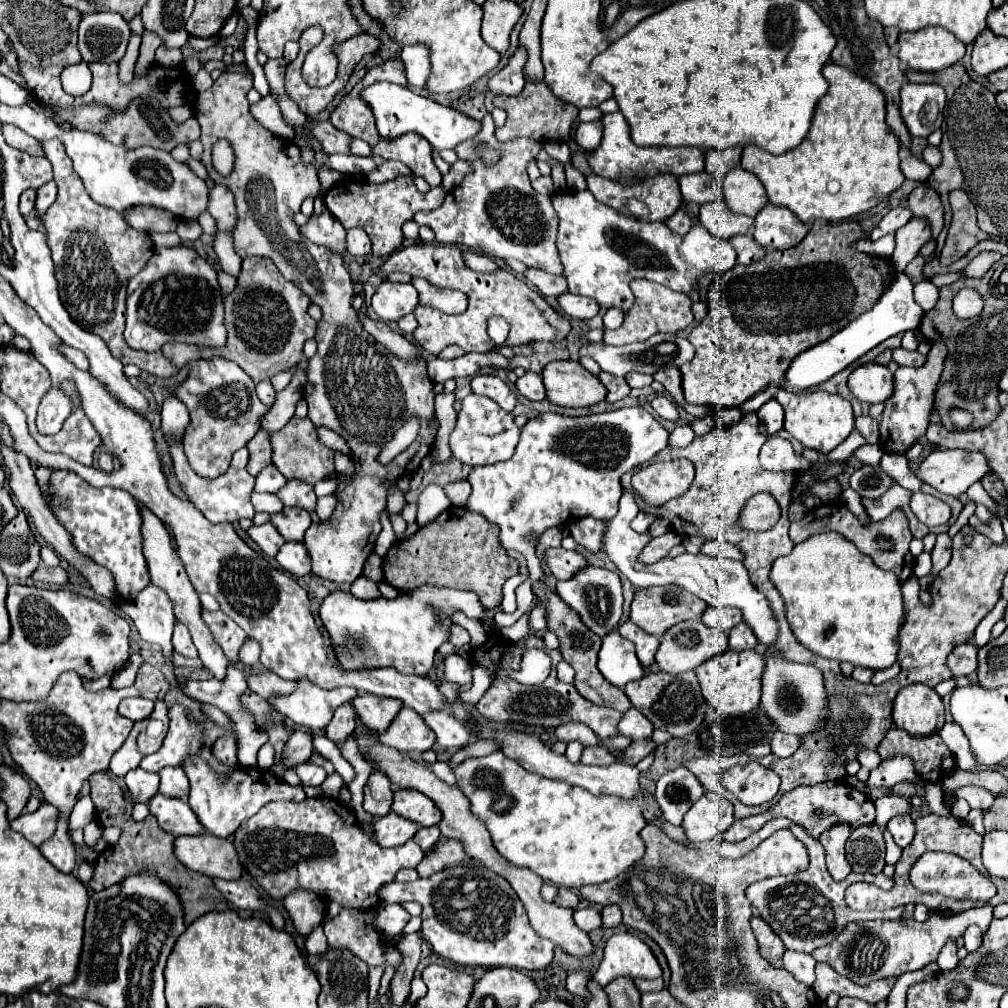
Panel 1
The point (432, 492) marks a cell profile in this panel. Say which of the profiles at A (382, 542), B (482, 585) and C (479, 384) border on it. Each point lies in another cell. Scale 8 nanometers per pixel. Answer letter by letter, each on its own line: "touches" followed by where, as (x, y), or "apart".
A: apart
B: touches (437, 516)
C: apart

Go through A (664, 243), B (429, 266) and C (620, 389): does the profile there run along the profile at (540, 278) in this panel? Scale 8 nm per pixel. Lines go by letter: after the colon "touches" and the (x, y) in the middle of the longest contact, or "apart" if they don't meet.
A: touches (566, 280)
B: touches (533, 287)
C: apart

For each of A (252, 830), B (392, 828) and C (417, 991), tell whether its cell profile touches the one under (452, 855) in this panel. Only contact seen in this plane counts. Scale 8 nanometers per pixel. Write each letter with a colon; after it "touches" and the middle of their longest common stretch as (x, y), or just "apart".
A: touches (420, 861)
B: apart
C: apart

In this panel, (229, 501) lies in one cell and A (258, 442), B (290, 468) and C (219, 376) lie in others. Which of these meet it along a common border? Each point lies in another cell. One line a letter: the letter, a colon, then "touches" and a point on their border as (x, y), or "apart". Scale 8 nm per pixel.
A: touches (249, 473)
B: apart
C: touches (193, 468)

